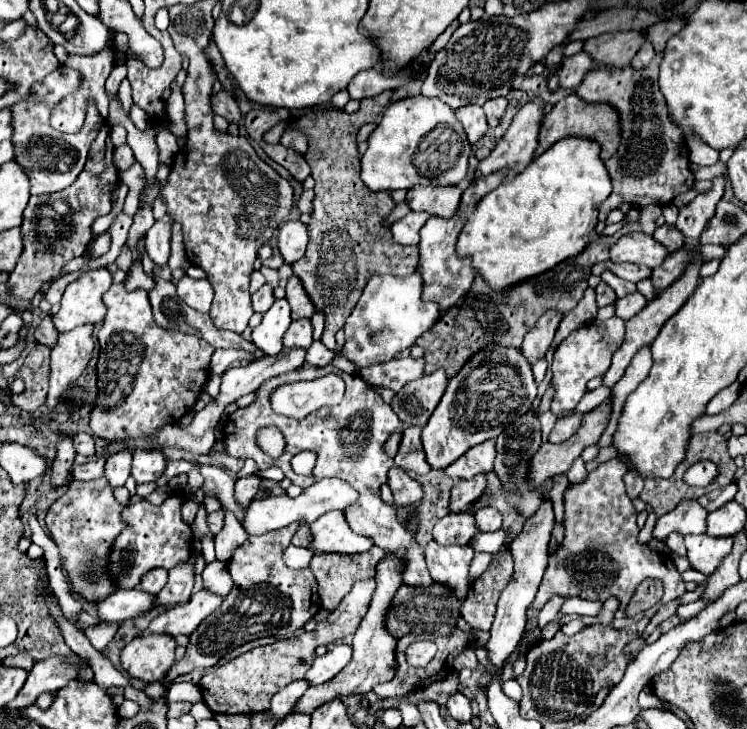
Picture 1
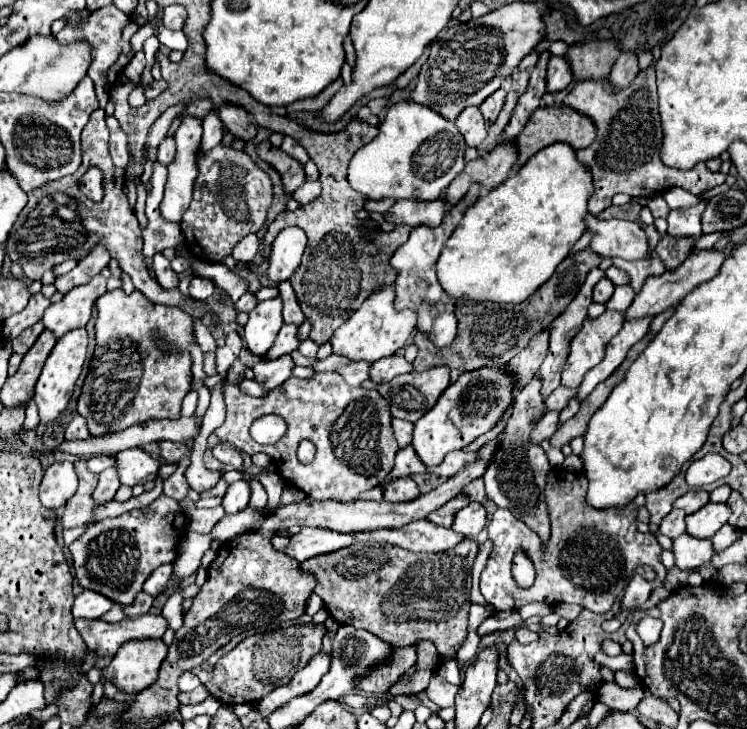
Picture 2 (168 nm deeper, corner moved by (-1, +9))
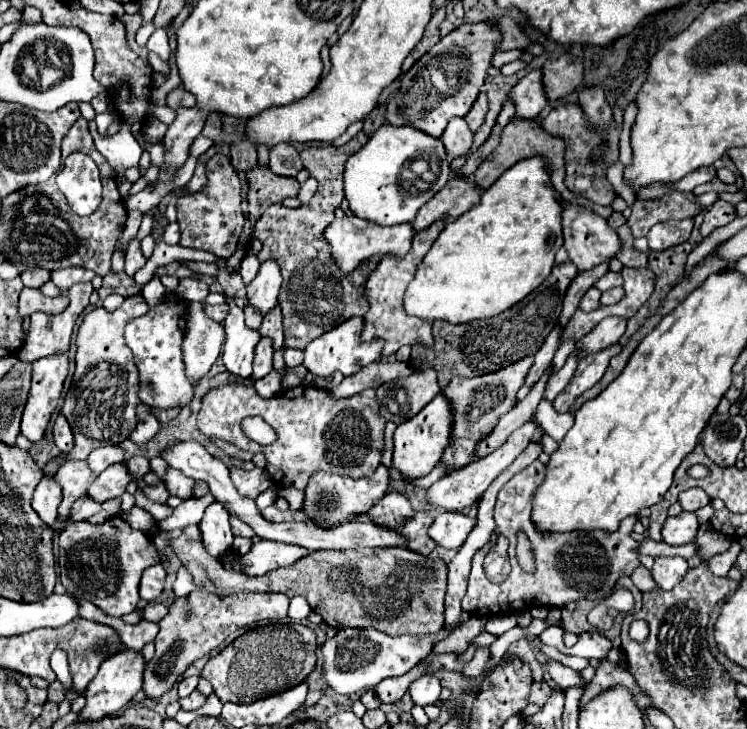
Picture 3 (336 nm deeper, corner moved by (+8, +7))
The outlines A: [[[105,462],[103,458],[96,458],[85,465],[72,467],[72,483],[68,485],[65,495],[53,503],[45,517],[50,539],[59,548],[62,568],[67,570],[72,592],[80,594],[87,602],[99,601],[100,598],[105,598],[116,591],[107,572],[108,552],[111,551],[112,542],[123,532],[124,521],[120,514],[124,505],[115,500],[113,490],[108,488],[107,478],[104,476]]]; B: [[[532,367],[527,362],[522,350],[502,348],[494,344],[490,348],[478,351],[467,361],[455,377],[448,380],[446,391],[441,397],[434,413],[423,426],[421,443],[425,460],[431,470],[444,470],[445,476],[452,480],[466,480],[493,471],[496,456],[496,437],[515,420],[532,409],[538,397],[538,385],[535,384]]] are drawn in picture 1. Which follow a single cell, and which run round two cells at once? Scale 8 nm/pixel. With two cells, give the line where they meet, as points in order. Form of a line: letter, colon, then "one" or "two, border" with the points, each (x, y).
A: two, border (103, 476), (91, 480), (72, 480)
B: two, border (495, 440), (484, 440), (469, 448), (444, 470)

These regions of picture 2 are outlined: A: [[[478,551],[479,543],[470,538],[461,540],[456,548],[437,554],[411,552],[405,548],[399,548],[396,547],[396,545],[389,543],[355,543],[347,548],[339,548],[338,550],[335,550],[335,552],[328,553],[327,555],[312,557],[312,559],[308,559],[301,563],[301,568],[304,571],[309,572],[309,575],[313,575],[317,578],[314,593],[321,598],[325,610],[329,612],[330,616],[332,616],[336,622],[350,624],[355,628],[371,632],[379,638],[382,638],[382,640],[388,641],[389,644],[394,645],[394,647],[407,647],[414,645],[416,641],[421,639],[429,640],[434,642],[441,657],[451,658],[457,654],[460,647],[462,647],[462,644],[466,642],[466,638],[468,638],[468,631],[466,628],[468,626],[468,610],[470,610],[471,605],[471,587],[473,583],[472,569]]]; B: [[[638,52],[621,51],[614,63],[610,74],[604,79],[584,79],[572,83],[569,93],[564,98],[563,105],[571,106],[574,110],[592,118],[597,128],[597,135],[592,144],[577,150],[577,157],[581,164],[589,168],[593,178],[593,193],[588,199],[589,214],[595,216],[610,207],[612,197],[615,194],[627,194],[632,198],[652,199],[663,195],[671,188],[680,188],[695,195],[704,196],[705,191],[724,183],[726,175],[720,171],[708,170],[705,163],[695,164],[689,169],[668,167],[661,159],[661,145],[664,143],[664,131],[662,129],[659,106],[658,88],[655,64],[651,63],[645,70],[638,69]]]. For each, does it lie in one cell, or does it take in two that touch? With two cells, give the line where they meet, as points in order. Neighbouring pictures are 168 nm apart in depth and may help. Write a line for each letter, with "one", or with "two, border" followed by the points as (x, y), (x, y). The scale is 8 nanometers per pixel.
A: one
B: two, border (638, 70), (626, 87), (617, 90), (611, 85), (607, 76)

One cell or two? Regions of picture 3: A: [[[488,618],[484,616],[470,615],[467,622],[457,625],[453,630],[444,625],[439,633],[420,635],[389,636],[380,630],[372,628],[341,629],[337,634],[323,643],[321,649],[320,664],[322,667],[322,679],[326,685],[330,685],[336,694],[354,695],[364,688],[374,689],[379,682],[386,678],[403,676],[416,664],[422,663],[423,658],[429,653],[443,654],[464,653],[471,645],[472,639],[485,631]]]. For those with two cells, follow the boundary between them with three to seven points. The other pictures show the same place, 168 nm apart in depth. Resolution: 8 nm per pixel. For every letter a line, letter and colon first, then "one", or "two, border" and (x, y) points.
A: two, border (451, 630), (432, 648), (431, 652)

